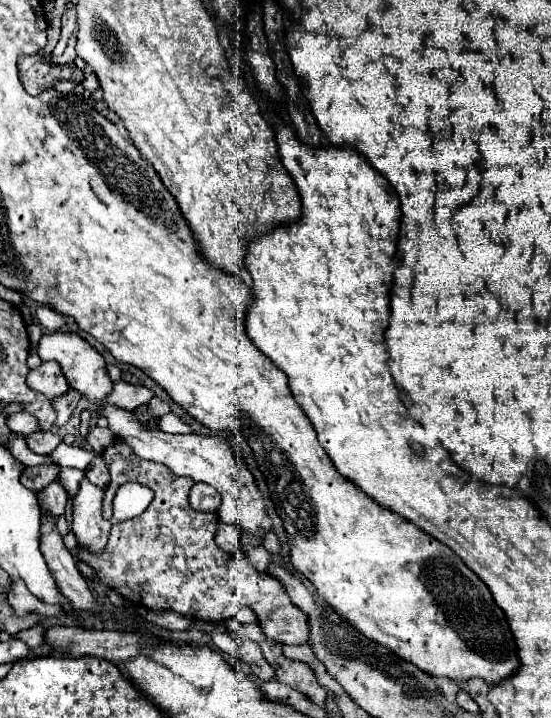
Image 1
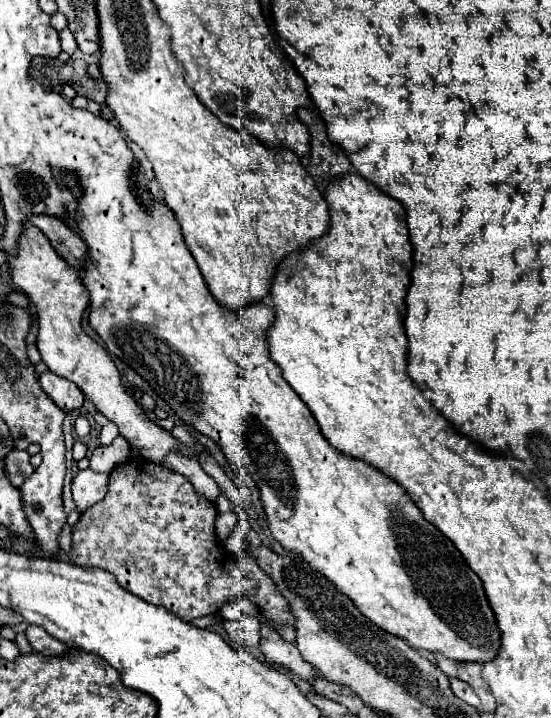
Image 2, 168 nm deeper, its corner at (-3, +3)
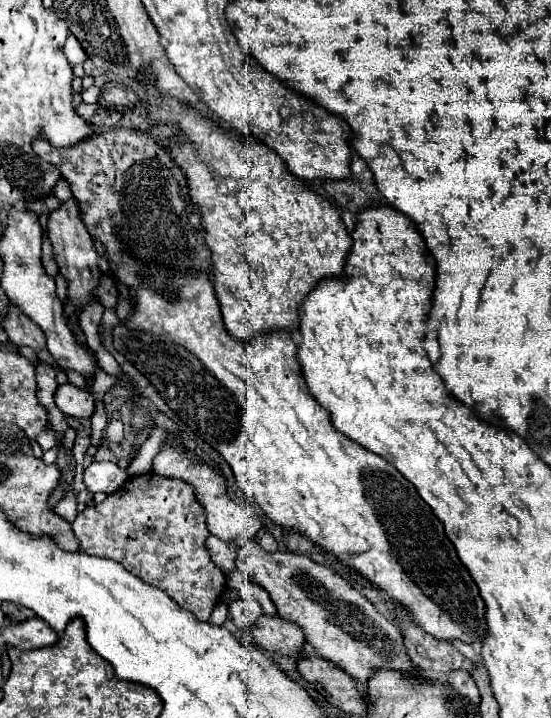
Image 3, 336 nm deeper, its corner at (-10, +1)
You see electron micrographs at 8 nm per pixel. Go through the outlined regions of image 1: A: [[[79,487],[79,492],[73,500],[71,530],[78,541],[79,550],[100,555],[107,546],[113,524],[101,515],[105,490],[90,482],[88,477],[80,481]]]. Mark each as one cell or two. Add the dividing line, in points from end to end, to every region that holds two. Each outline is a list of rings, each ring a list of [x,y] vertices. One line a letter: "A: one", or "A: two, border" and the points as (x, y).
A: one

